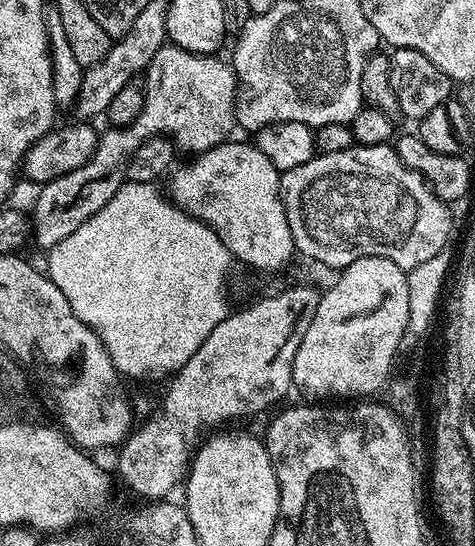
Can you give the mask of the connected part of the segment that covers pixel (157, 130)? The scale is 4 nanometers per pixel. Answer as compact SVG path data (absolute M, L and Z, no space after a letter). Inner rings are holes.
M166 45L154 53L154 61L150 61L146 74L142 79L144 88L145 109L129 127L109 126L108 131L100 135L100 140L96 143L96 148L92 151L92 156L85 158L80 167L56 180L50 180L39 188L40 196L36 199L36 208L30 211L30 222L34 243L43 249L50 249L58 245L65 237L70 237L82 221L90 221L114 193L126 182L128 173L128 163L135 155L135 151L140 145L153 135L161 134L165 129L164 122L168 119L167 134L175 142L175 146L182 152L192 151L191 153L201 153L203 151L214 150L221 143L229 142L232 127L237 126L236 121L236 72L232 70L227 62L224 63L216 55L199 55L190 53L181 47ZM152 107L168 107L168 115L164 111L155 111Z

